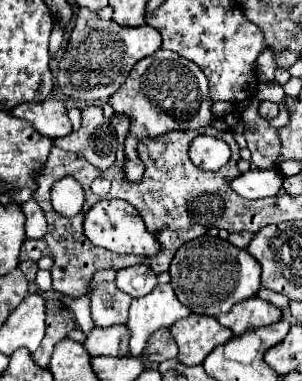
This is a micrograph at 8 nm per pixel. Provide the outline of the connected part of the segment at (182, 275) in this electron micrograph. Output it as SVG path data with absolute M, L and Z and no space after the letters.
M199 236L183 244L171 262L169 274L177 298L193 314L207 314L213 318L217 318L219 314L227 314L233 304L253 298L261 288L259 262L255 262L255 258L251 258L247 250L239 250L219 236Z

